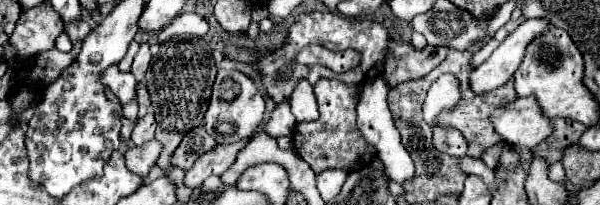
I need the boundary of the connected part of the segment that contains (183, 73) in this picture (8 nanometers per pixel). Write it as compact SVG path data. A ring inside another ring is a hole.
M177 37L175 41L167 41L161 45L159 53L153 55L151 65L145 73L145 85L151 95L151 103L155 109L155 121L159 123L155 137L163 143L163 151L159 155L159 167L167 171L167 177L177 183L177 187L185 185L185 171L177 171L171 167L171 155L181 143L183 135L191 129L203 125L205 111L211 99L211 85L217 75L217 65L211 53L209 41L205 37Z

